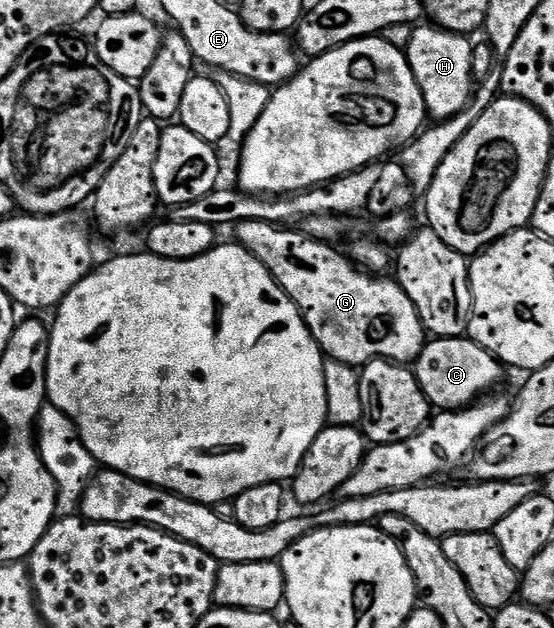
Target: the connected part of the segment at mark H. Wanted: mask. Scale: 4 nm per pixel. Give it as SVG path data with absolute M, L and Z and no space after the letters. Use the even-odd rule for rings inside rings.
M419 26L411 33L411 41L405 49L407 61L421 86L425 98L427 115L432 121L442 122L461 114L473 97L473 44L466 35L458 32L447 32L444 28Z

